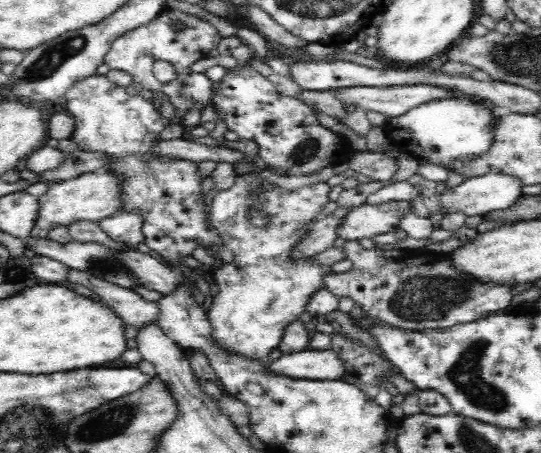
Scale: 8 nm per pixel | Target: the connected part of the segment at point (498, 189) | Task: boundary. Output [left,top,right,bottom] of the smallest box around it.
[438,172,521,217]

